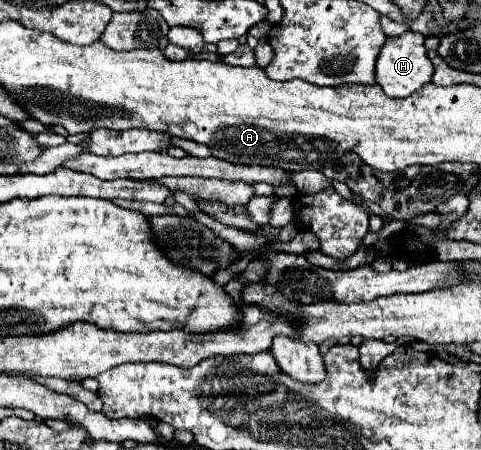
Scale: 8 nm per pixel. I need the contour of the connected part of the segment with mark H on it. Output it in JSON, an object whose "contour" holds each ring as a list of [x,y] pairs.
{"contour":[[[406,31],[400,37],[388,37],[376,61],[376,83],[382,85],[388,97],[394,99],[408,97],[432,81],[434,65],[428,59],[428,49],[424,47],[424,39],[426,39],[424,35],[418,35],[414,31]]]}

